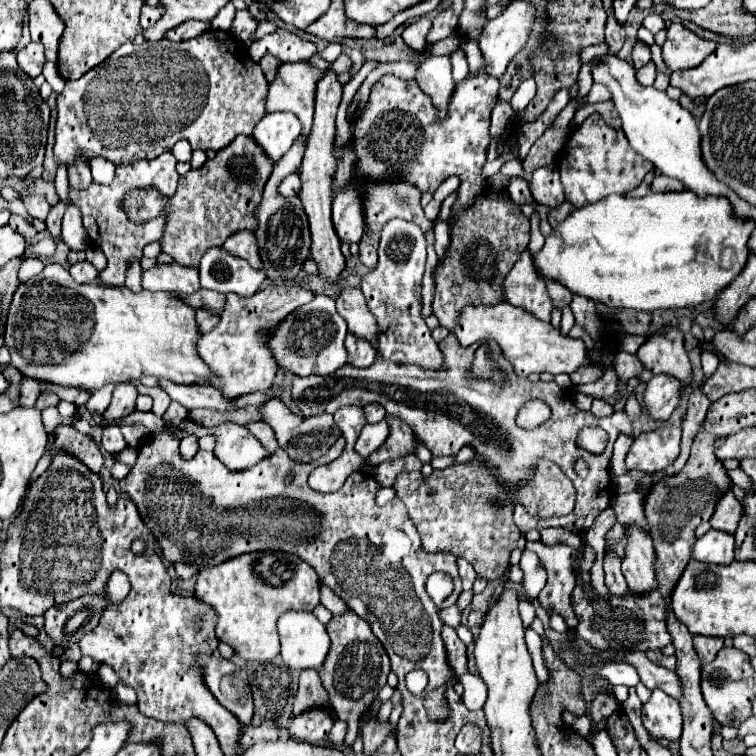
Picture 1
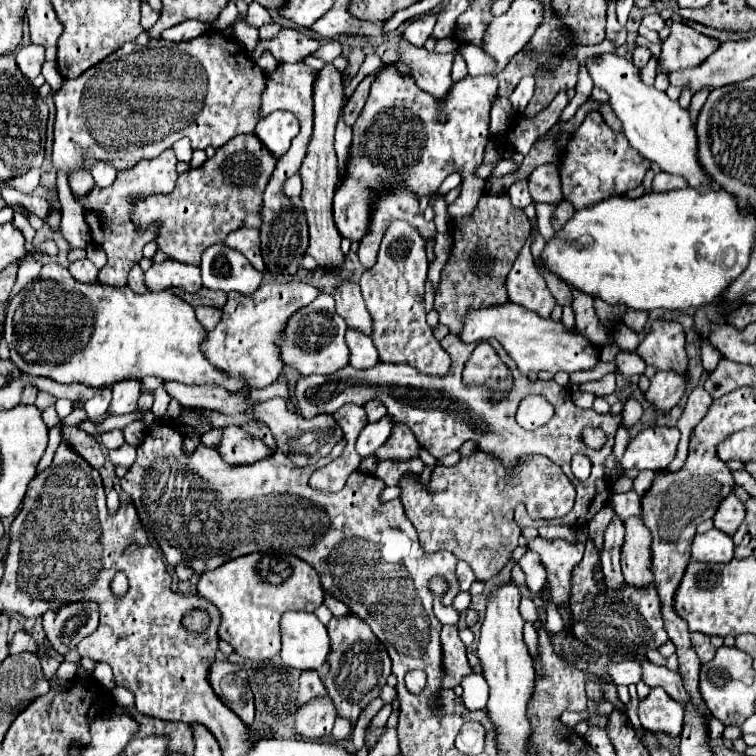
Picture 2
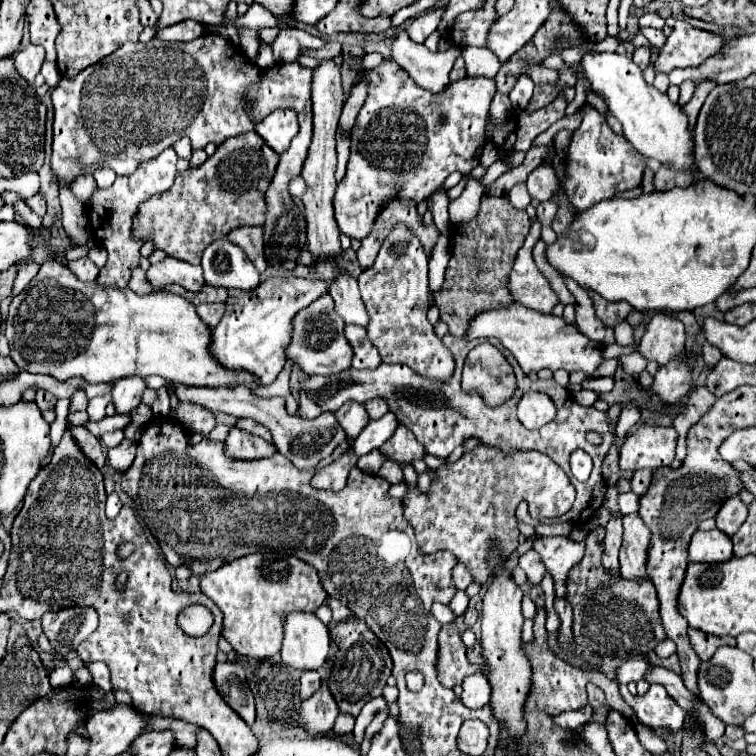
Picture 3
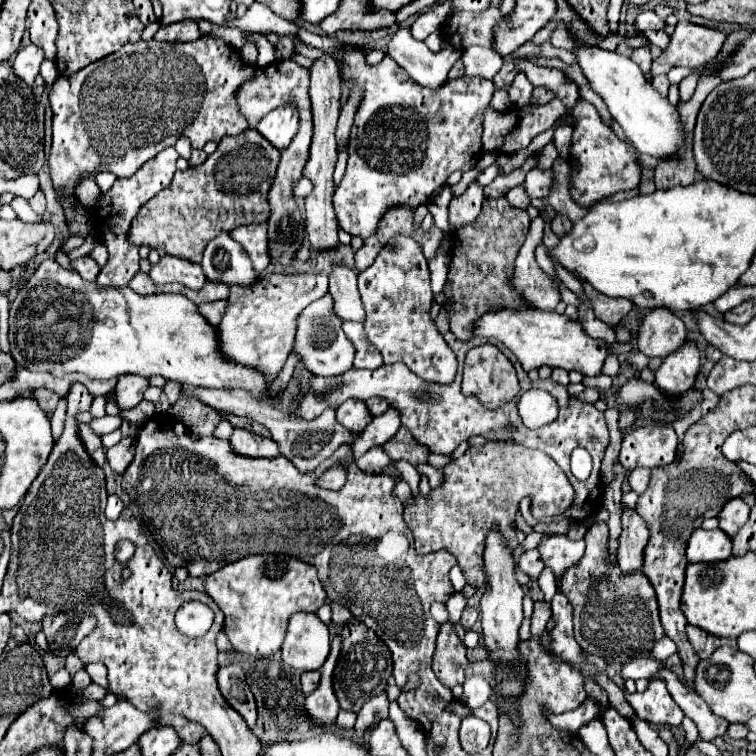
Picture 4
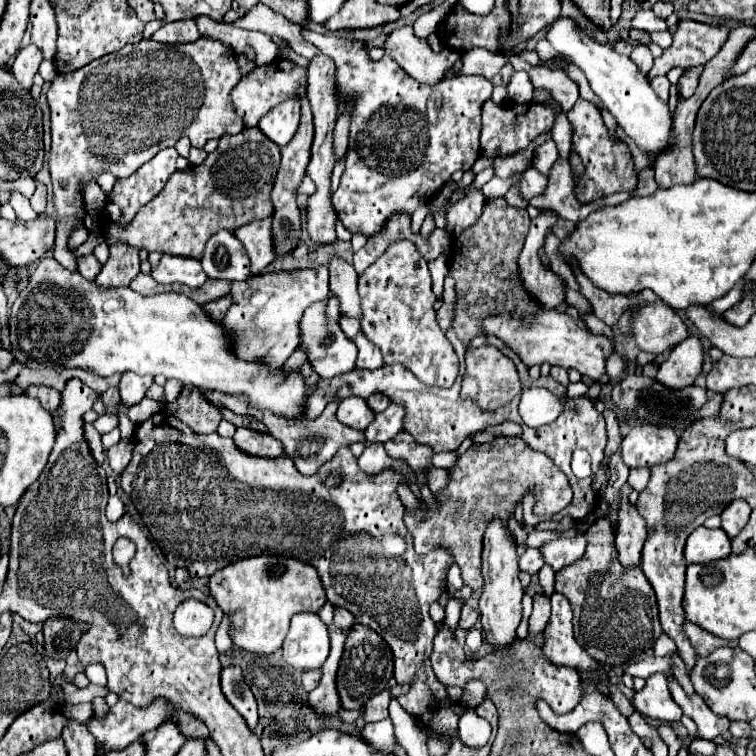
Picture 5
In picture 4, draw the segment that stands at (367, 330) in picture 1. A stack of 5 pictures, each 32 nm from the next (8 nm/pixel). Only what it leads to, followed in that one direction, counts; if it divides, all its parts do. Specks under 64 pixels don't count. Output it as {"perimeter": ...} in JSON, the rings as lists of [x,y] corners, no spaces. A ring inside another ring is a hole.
{"perimeter":[[[334,264],[330,274],[330,294],[336,302],[336,314],[342,320],[364,322],[364,308],[356,288],[356,272],[344,264]]]}

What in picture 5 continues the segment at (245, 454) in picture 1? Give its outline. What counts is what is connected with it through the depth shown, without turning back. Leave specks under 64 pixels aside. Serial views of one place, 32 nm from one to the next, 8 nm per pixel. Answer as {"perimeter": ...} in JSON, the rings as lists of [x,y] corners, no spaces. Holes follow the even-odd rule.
{"perimeter":[[[236,428],[234,442],[240,450],[252,456],[266,456],[266,458],[278,456],[280,440],[276,440],[272,434],[262,434],[252,428]]]}

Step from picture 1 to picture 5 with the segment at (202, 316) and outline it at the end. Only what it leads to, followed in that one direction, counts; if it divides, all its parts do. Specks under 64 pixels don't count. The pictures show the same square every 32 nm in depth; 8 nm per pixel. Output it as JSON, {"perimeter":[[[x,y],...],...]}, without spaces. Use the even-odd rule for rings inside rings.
{"perimeter":[[[228,294],[228,296],[220,298],[220,300],[214,300],[214,302],[204,304],[204,310],[206,310],[210,316],[214,316],[214,320],[222,320],[222,316],[228,312],[230,304],[232,304],[232,296]]]}

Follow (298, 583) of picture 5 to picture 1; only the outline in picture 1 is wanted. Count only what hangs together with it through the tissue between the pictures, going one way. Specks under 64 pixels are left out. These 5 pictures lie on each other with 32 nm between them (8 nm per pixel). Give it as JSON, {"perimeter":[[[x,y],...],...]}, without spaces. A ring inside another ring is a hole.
{"perimeter":[[[250,552],[250,554],[236,556],[220,566],[200,570],[198,582],[196,582],[196,596],[204,600],[206,604],[212,604],[212,608],[216,608],[218,640],[230,644],[234,652],[244,660],[268,662],[268,660],[274,660],[276,654],[280,652],[276,620],[288,610],[312,612],[320,604],[320,578],[310,564],[302,562],[296,556],[288,556],[286,552]]]}

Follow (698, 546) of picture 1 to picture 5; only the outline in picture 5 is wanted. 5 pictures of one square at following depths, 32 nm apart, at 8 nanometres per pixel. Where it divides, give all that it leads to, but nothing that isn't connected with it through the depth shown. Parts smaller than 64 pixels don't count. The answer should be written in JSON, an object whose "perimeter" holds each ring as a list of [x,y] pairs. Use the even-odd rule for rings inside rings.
{"perimeter":[[[698,526],[686,540],[684,558],[686,564],[700,564],[720,560],[730,554],[730,538],[724,530],[710,530],[706,526]]]}

